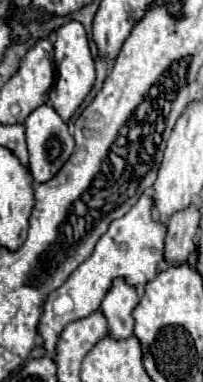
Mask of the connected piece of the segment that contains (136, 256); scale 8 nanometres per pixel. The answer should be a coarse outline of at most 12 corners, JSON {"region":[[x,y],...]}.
{"region":[[144,193],[48,295],[48,355],[70,321],[100,307],[116,277],[146,285],[166,225]]}

